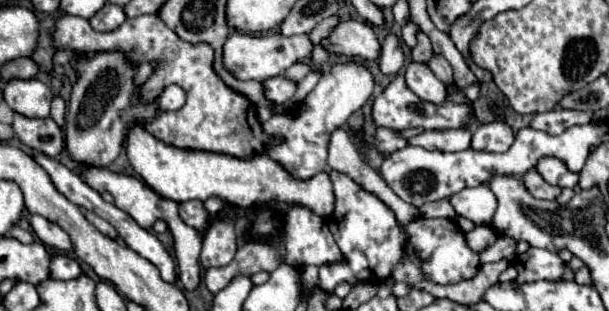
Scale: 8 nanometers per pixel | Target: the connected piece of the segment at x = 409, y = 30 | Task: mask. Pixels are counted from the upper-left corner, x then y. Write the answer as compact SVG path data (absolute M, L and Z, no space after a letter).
M409 19L409 23L403 27L403 35L401 35L401 39L403 39L403 43L409 47L409 49L415 49L415 45L417 45L417 39L415 39L415 33L419 31L419 27L415 25L415 23L411 23L411 19Z

